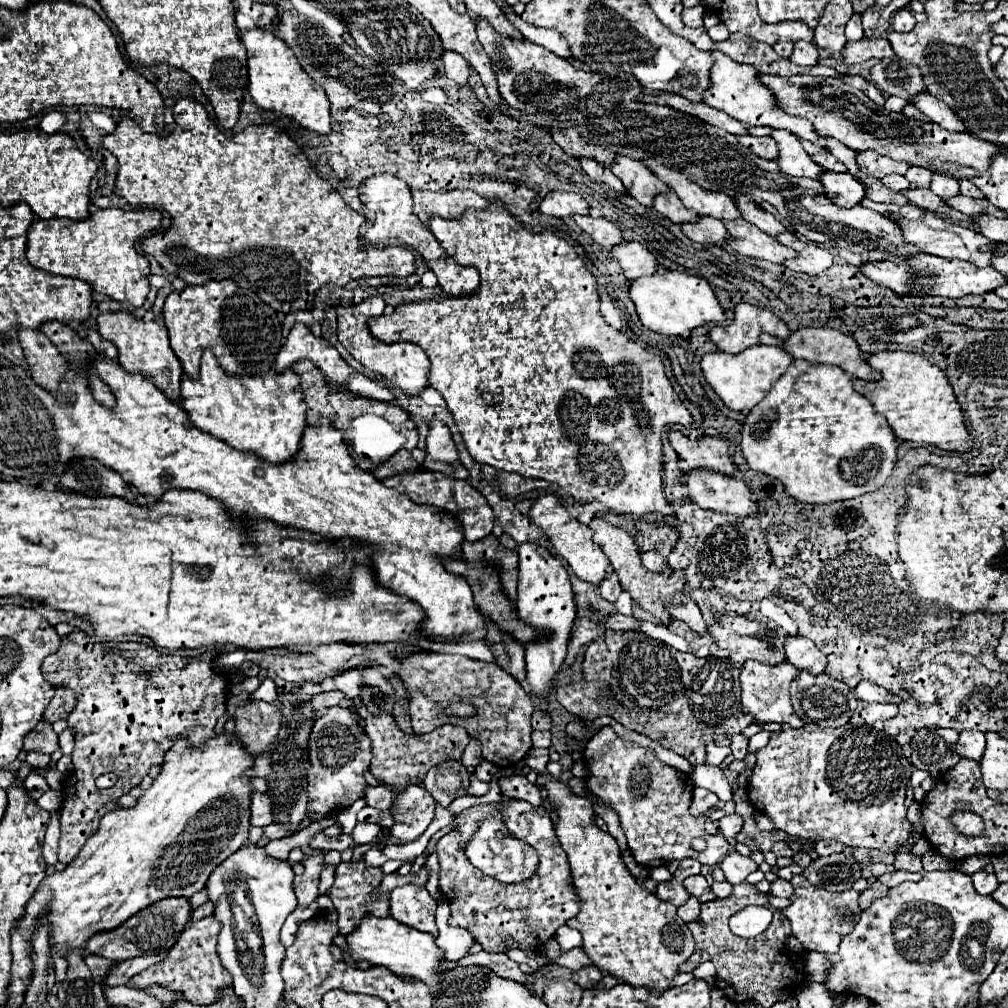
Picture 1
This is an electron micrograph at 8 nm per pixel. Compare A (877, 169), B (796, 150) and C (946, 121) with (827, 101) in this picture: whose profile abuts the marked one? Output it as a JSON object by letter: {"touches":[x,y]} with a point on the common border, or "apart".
{"A":{"touches":[886,156]},"B":"apart","C":{"touches":[945,128]}}

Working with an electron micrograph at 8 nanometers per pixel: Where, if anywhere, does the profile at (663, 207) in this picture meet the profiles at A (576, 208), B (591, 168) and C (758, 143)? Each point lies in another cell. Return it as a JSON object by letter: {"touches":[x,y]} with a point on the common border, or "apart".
{"A":"apart","B":"apart","C":"apart"}

